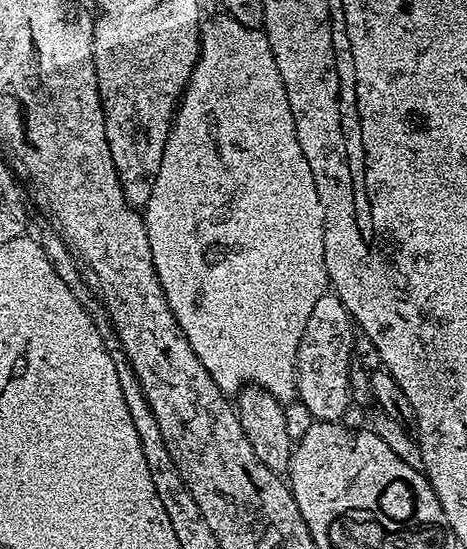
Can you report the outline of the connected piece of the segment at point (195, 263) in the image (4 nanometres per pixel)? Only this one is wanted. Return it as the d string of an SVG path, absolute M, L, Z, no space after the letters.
M228 18L220 19L213 20L210 24L208 21L201 29L201 52L197 55L197 65L193 68L193 76L189 79L189 84L179 101L179 107L175 113L175 119L170 127L169 137L163 150L163 158L159 162L159 174L153 183L149 201L153 204L169 204L169 200L189 200L189 332L185 337L191 346L191 350L195 350L199 362L203 362L207 374L211 374L211 378L220 386L222 392L226 394L236 394L246 385L249 385L266 388L271 395L285 402L288 401L288 396L292 397L297 391L299 338L303 338L303 330L307 326L307 318L311 318L311 310L315 310L315 302L319 302L319 298L326 295L327 289L330 287L327 266L325 265L325 215L323 214L323 206L319 202L319 190L315 186L315 178L311 174L311 166L307 166L307 158L303 158L303 146L299 146L299 138L295 134L295 118L291 114L291 106L287 102L287 90L283 86L283 78L279 74L279 66L275 66L275 58L269 45L269 39L265 37L265 33L261 28L248 28Z

